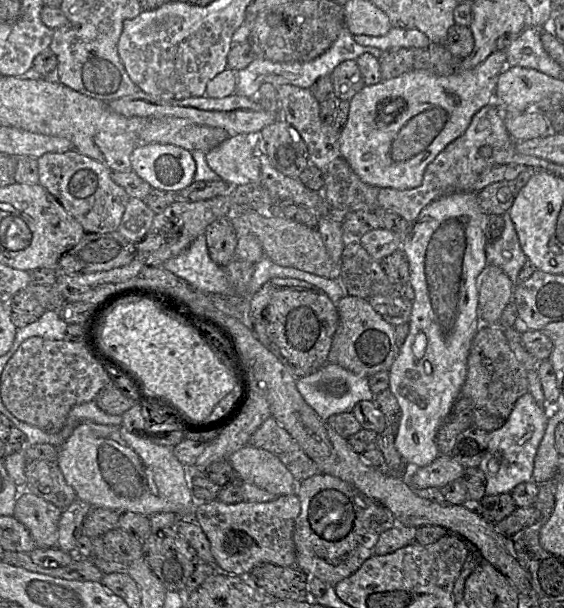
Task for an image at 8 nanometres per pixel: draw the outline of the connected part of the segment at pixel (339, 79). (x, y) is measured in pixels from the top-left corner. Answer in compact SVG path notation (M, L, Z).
M346 60L334 68L331 75L333 96L350 101L364 86L364 78L356 60Z

